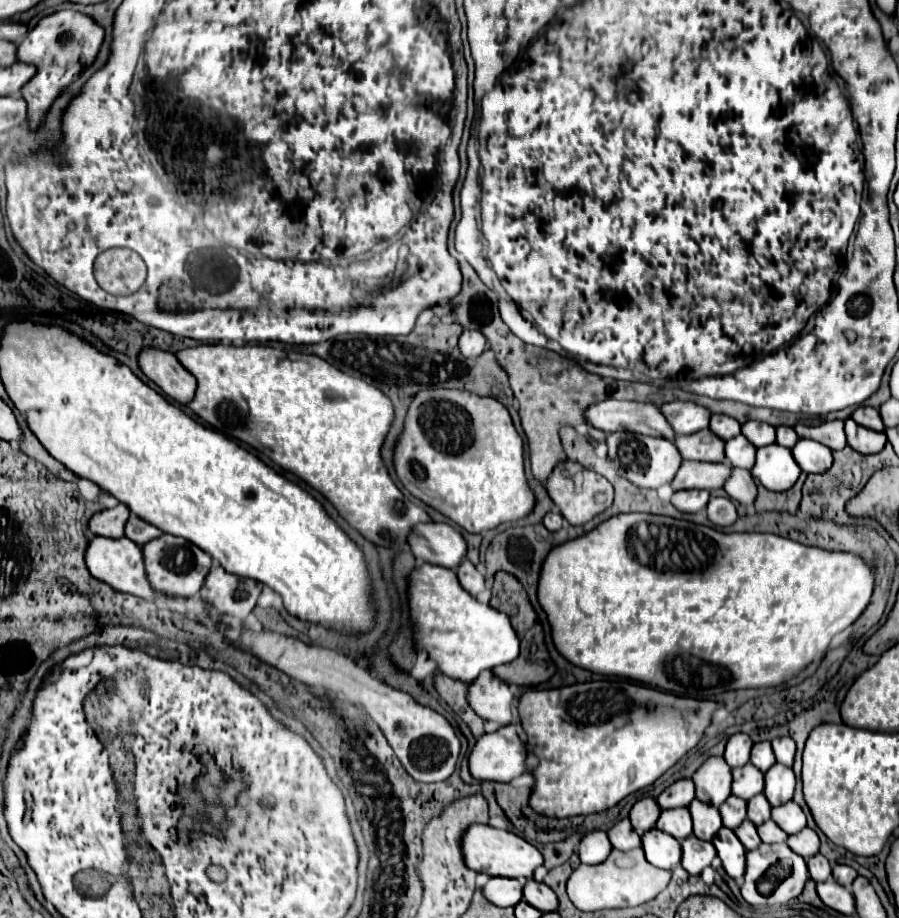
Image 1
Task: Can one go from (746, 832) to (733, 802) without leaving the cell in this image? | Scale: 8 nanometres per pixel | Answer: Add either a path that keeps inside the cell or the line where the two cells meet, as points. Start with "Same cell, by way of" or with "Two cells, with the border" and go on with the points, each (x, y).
Two cells, with the border (734, 831), (738, 827), (740, 827), (740, 825), (742, 825), (742, 823), (747, 818)

